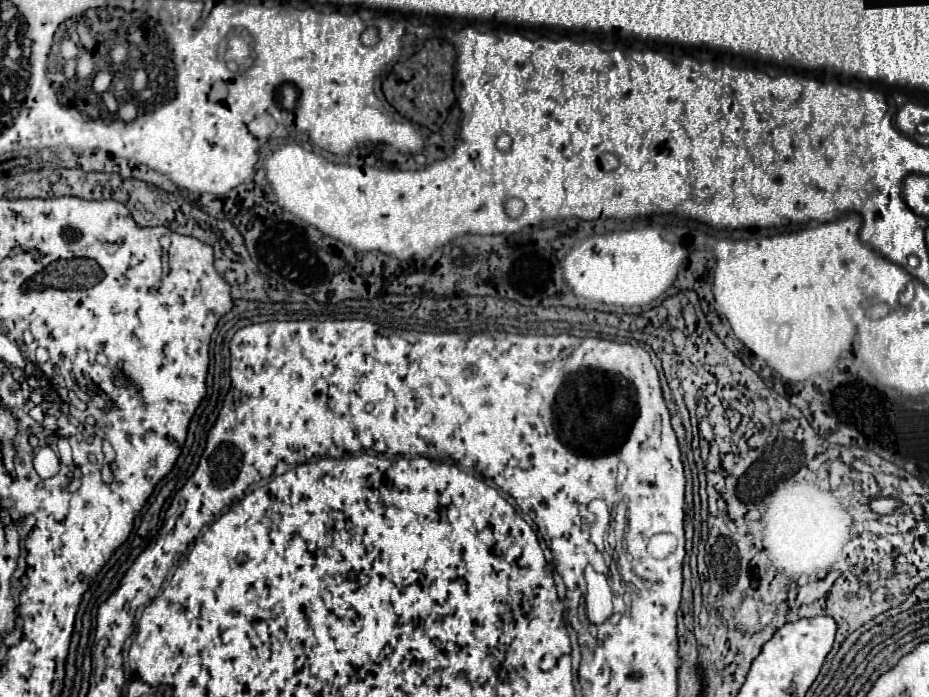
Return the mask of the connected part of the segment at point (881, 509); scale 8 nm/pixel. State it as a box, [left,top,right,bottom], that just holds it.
[867,495,903,515]

